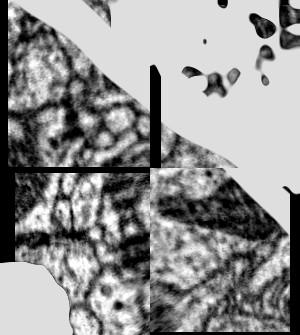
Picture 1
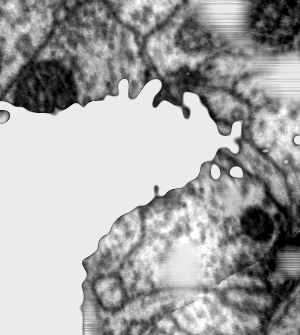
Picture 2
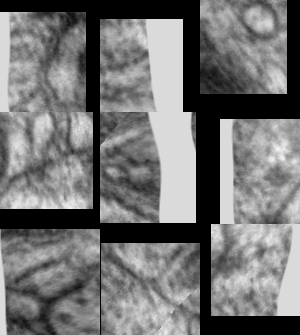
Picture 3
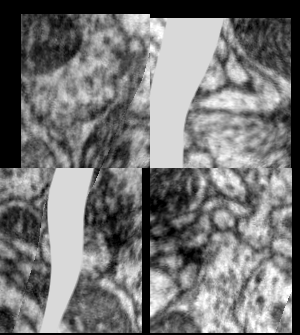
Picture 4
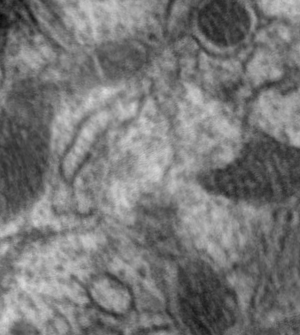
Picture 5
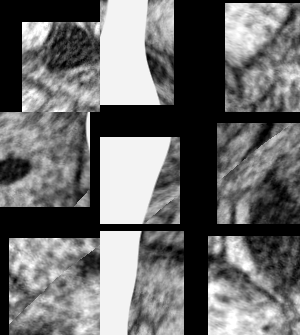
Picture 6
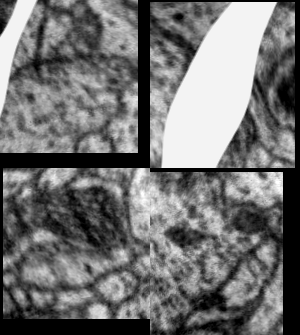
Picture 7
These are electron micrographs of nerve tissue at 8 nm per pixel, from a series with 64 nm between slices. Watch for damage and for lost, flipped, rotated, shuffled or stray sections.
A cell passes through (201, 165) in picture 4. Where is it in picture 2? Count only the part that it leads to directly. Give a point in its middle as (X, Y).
(110, 291)

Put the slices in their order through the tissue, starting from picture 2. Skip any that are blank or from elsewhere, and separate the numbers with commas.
2, 3, 7, 6, 1, 5, 4

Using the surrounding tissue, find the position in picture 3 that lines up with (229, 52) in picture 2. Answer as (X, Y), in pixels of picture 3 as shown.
(12, 248)

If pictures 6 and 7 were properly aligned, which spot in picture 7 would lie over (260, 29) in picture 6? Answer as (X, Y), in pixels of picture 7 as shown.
(188, 19)

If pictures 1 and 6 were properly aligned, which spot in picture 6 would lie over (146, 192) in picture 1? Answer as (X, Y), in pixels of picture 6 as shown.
(69, 150)

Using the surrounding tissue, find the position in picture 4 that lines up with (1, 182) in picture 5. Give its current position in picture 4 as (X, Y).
(283, 50)

